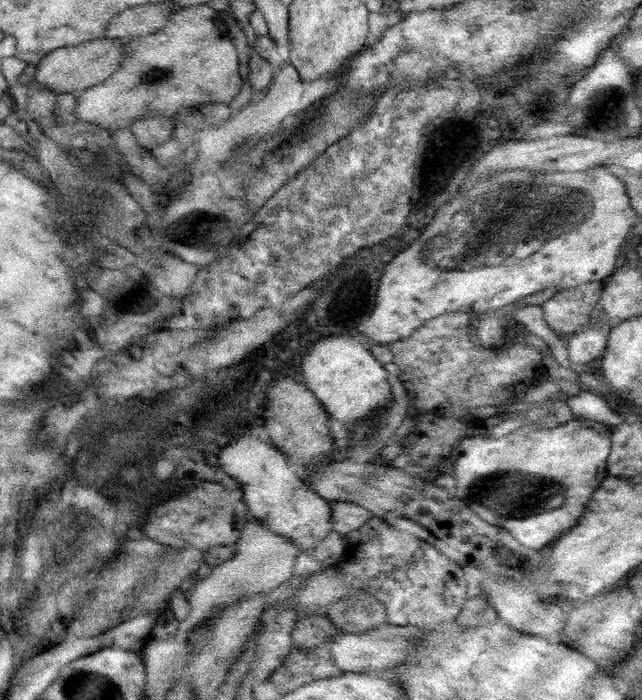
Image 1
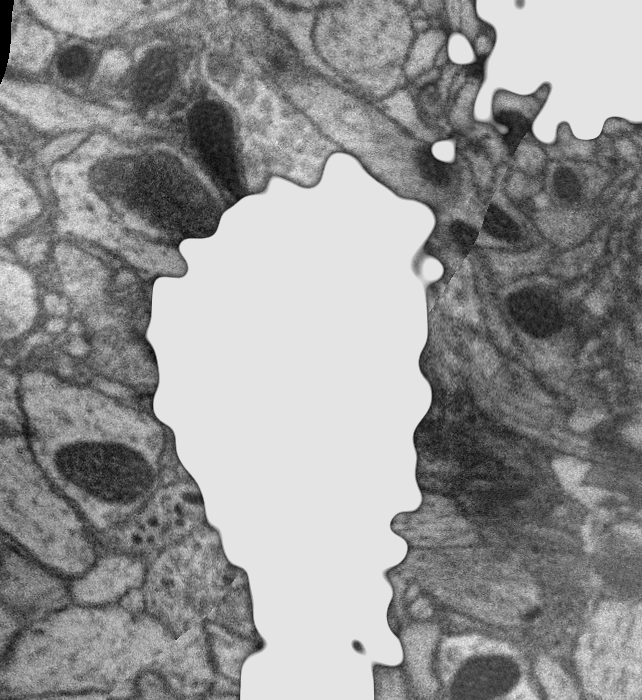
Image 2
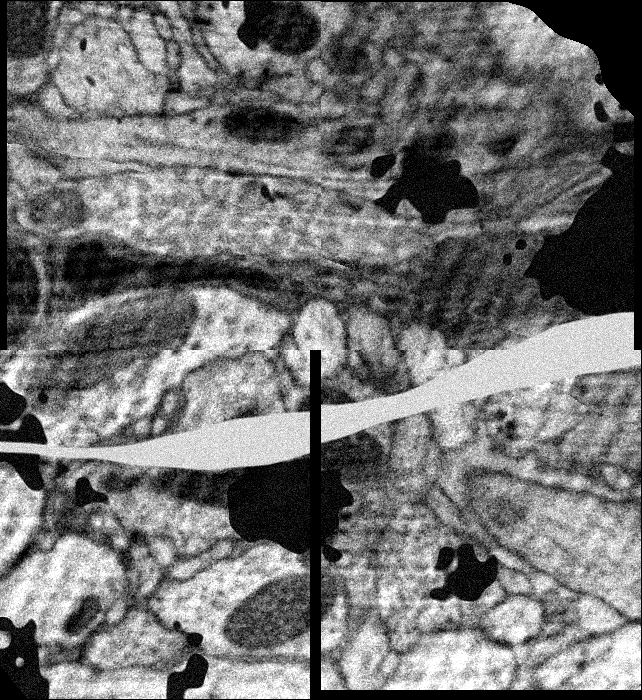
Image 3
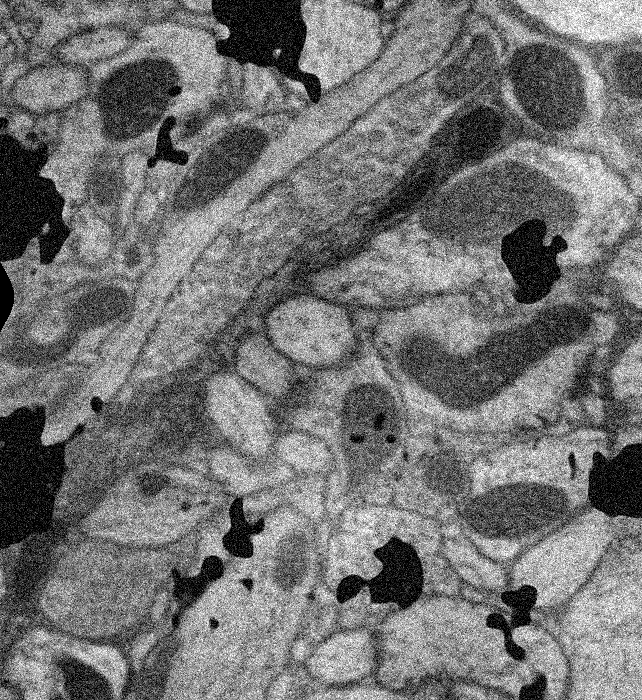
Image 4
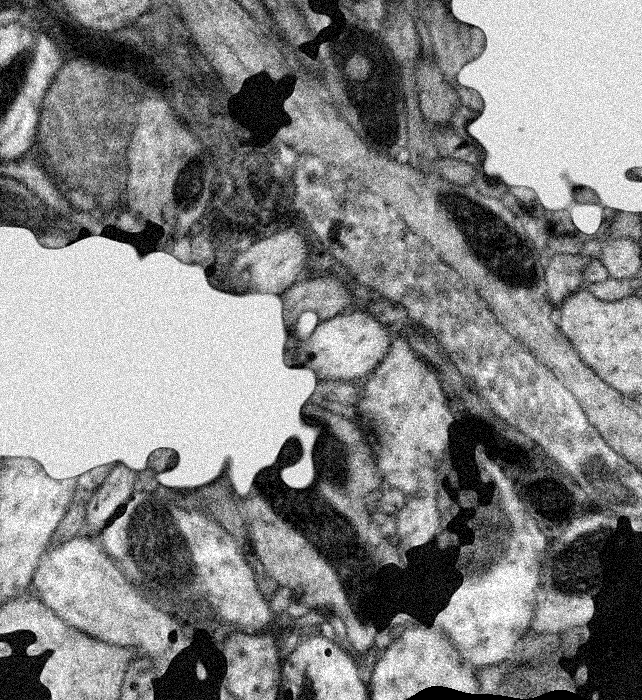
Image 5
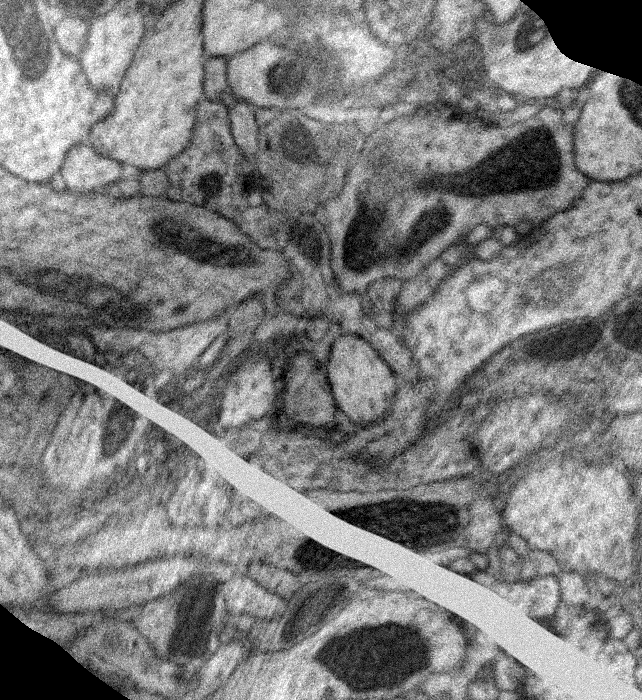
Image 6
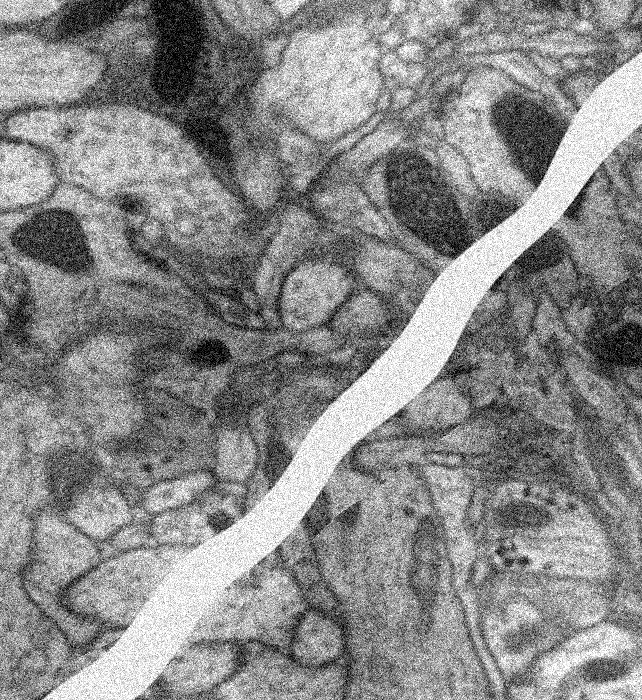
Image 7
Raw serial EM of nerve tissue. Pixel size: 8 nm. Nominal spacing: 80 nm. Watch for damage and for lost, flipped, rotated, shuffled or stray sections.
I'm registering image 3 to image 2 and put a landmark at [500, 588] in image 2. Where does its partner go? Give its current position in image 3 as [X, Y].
[629, 409]

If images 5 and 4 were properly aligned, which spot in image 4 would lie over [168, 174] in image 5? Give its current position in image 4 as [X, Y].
[137, 505]

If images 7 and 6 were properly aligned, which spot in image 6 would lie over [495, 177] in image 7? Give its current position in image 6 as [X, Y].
[355, 609]

